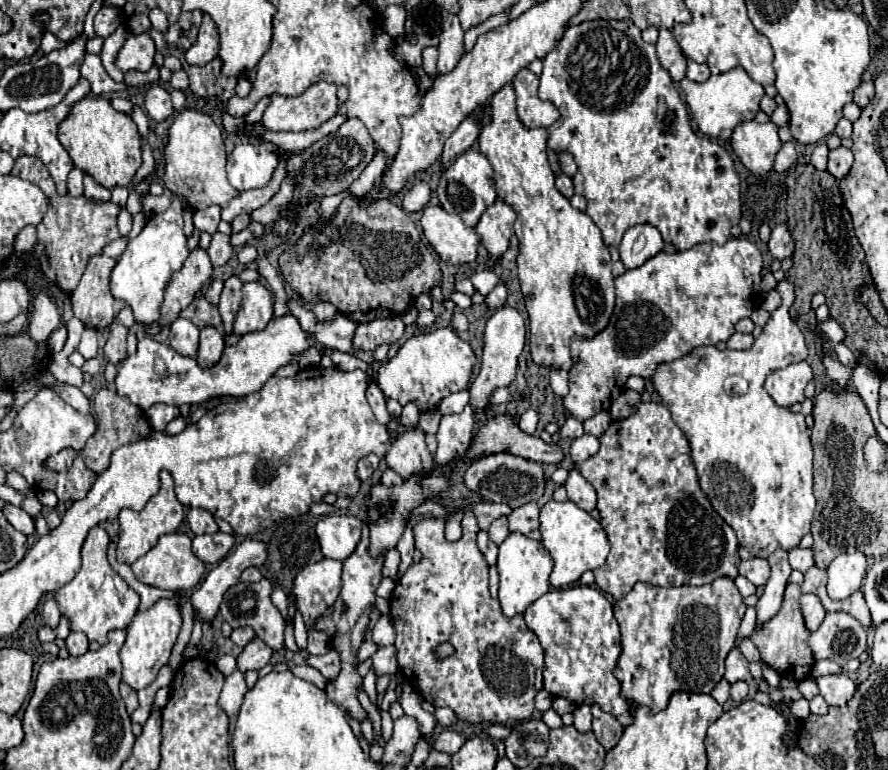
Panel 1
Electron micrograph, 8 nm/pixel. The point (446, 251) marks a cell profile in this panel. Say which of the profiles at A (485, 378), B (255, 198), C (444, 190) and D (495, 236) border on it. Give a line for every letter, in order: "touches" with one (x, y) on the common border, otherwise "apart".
A: apart
B: apart
C: touches (458, 216)
D: touches (477, 235)

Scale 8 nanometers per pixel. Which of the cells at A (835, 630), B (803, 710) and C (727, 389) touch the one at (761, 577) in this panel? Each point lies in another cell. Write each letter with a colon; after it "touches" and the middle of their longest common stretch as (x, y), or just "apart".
A: apart
B: apart
C: touches (760, 557)

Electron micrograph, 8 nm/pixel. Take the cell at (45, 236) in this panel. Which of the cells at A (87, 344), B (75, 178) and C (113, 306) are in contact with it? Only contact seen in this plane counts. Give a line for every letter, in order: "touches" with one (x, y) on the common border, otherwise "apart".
A: apart
B: touches (75, 196)
C: touches (84, 269)

